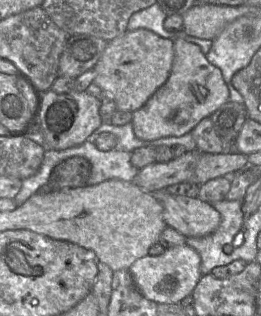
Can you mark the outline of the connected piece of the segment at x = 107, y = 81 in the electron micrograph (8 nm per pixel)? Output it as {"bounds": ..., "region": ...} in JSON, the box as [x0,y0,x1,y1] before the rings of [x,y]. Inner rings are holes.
{"bounds":[93,29,173,112],"region":[[[148,29],[126,31],[108,42],[93,68],[96,73],[94,83],[114,100],[118,110],[134,112],[167,81],[173,60],[173,40],[163,38]]]}

